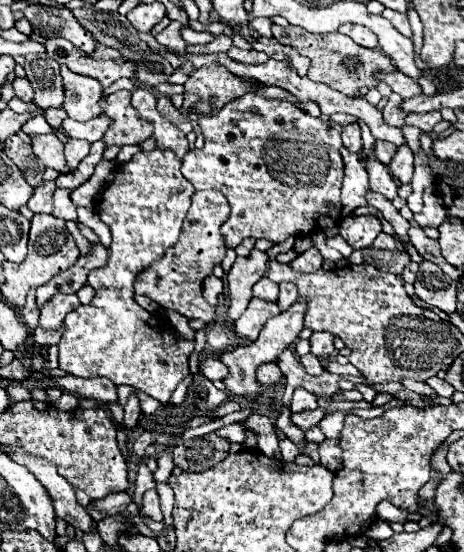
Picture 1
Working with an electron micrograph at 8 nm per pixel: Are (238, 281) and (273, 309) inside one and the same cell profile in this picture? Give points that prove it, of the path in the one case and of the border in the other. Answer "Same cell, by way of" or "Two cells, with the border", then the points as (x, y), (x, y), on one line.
Two cells, with the border (233, 328), (235, 320), (238, 320), (241, 317), (241, 314), (245, 312), (247, 306), (249, 305), (249, 302), (254, 297)

